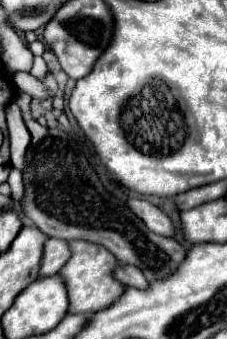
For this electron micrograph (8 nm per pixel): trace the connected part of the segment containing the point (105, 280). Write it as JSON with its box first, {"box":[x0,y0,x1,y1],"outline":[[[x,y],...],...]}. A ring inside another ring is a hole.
{"box":[59,242,123,314],"outline":[[[69,242],[71,258],[67,264],[59,270],[67,296],[69,296],[69,314],[93,314],[97,310],[107,308],[117,300],[117,296],[123,292],[123,284],[113,280],[111,270],[117,264],[117,258],[111,256],[109,250],[103,250],[103,246],[95,246],[91,242]]]}

